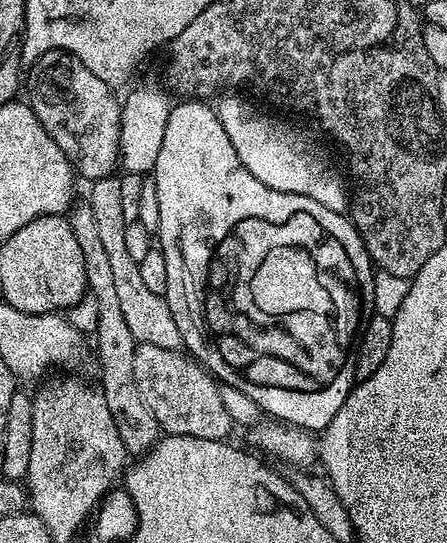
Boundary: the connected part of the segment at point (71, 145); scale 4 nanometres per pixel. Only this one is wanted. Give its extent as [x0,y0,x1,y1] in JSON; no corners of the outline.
[24,48,122,182]

